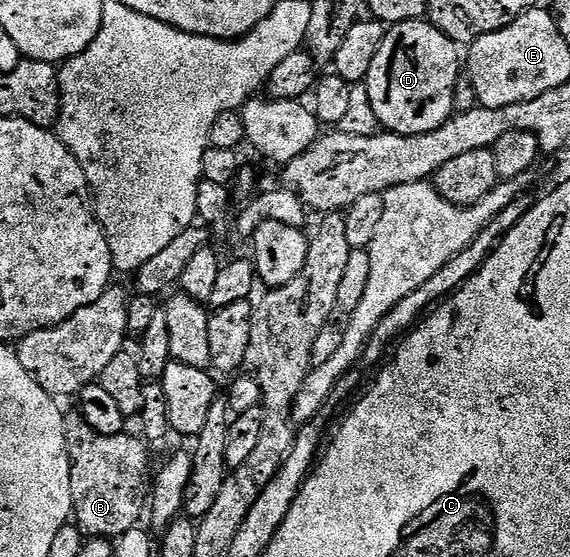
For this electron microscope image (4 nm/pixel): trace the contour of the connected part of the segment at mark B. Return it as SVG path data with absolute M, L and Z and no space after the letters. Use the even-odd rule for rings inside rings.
M67 412L64 415L64 440L67 457L72 457L72 517L82 535L88 539L117 539L135 528L144 509L134 493L136 483L122 483L122 475L114 477L114 467L110 465L110 449L114 441L110 441L110 434L97 433L84 418Z

